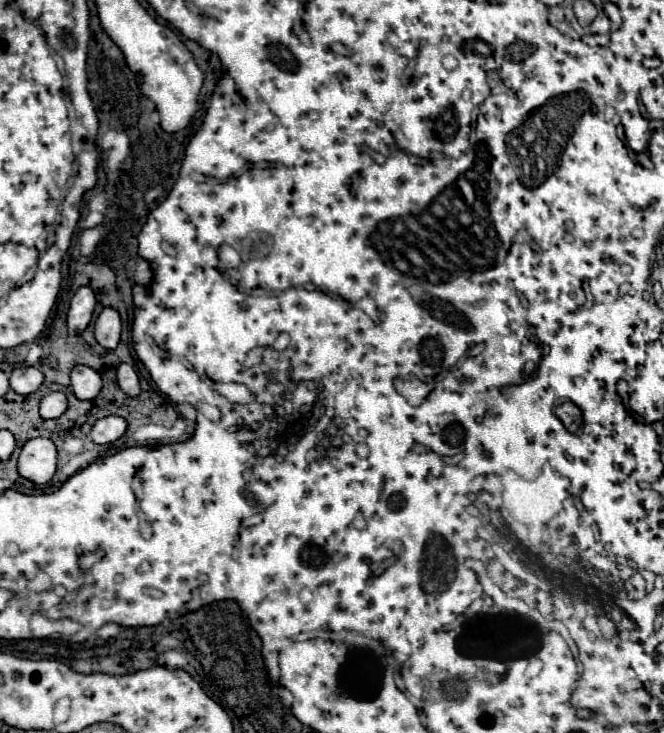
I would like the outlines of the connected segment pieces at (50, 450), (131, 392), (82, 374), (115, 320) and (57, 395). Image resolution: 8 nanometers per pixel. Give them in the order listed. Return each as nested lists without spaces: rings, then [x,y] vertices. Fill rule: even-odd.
[[[32,438],[22,446],[18,472],[34,484],[46,484],[56,472],[56,446],[48,438]]]
[[[120,364],[118,366],[118,386],[128,394],[128,396],[138,396],[140,394],[140,382],[136,372],[132,370],[130,364]]]
[[[74,366],[70,378],[72,378],[72,384],[70,384],[72,392],[78,400],[92,400],[102,388],[100,374],[90,366]]]
[[[104,308],[94,324],[94,334],[98,344],[108,350],[114,350],[120,342],[120,330],[122,330],[122,324],[120,324],[118,312],[114,308]]]
[[[52,392],[40,400],[40,416],[42,418],[60,418],[66,412],[66,396],[62,392]]]

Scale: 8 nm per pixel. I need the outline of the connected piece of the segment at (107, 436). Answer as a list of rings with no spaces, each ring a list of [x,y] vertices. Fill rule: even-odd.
[[[106,416],[102,420],[98,420],[92,430],[90,430],[90,438],[96,444],[108,444],[118,440],[120,436],[124,436],[126,432],[126,420],[120,416]]]

